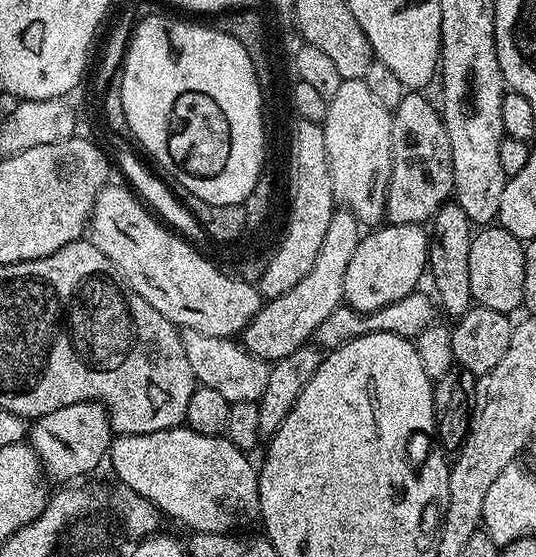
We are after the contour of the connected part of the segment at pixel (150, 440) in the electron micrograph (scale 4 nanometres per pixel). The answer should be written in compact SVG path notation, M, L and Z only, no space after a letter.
M188 427L151 431L147 435L114 436L109 442L107 465L113 468L120 484L135 491L143 499L157 506L166 518L174 517L193 533L226 533L244 530L261 515L259 503L259 469L248 461L246 454L237 445L231 444L228 436L208 437L199 435Z

